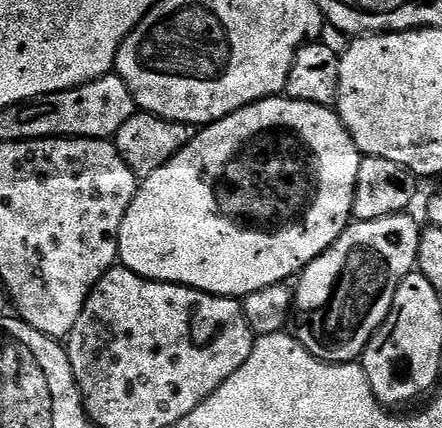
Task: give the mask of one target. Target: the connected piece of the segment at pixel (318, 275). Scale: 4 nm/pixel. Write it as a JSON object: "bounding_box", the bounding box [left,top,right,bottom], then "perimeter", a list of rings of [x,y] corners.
{"bounding_box":[290,213,421,363],"perimeter":[[[401,213],[374,221],[352,221],[348,228],[326,248],[311,265],[304,268],[294,287],[294,314],[290,320],[296,340],[316,359],[327,363],[351,363],[364,354],[374,333],[386,321],[392,308],[394,293],[407,275],[417,266],[416,254],[420,244],[421,224],[411,219],[411,214]]]}

